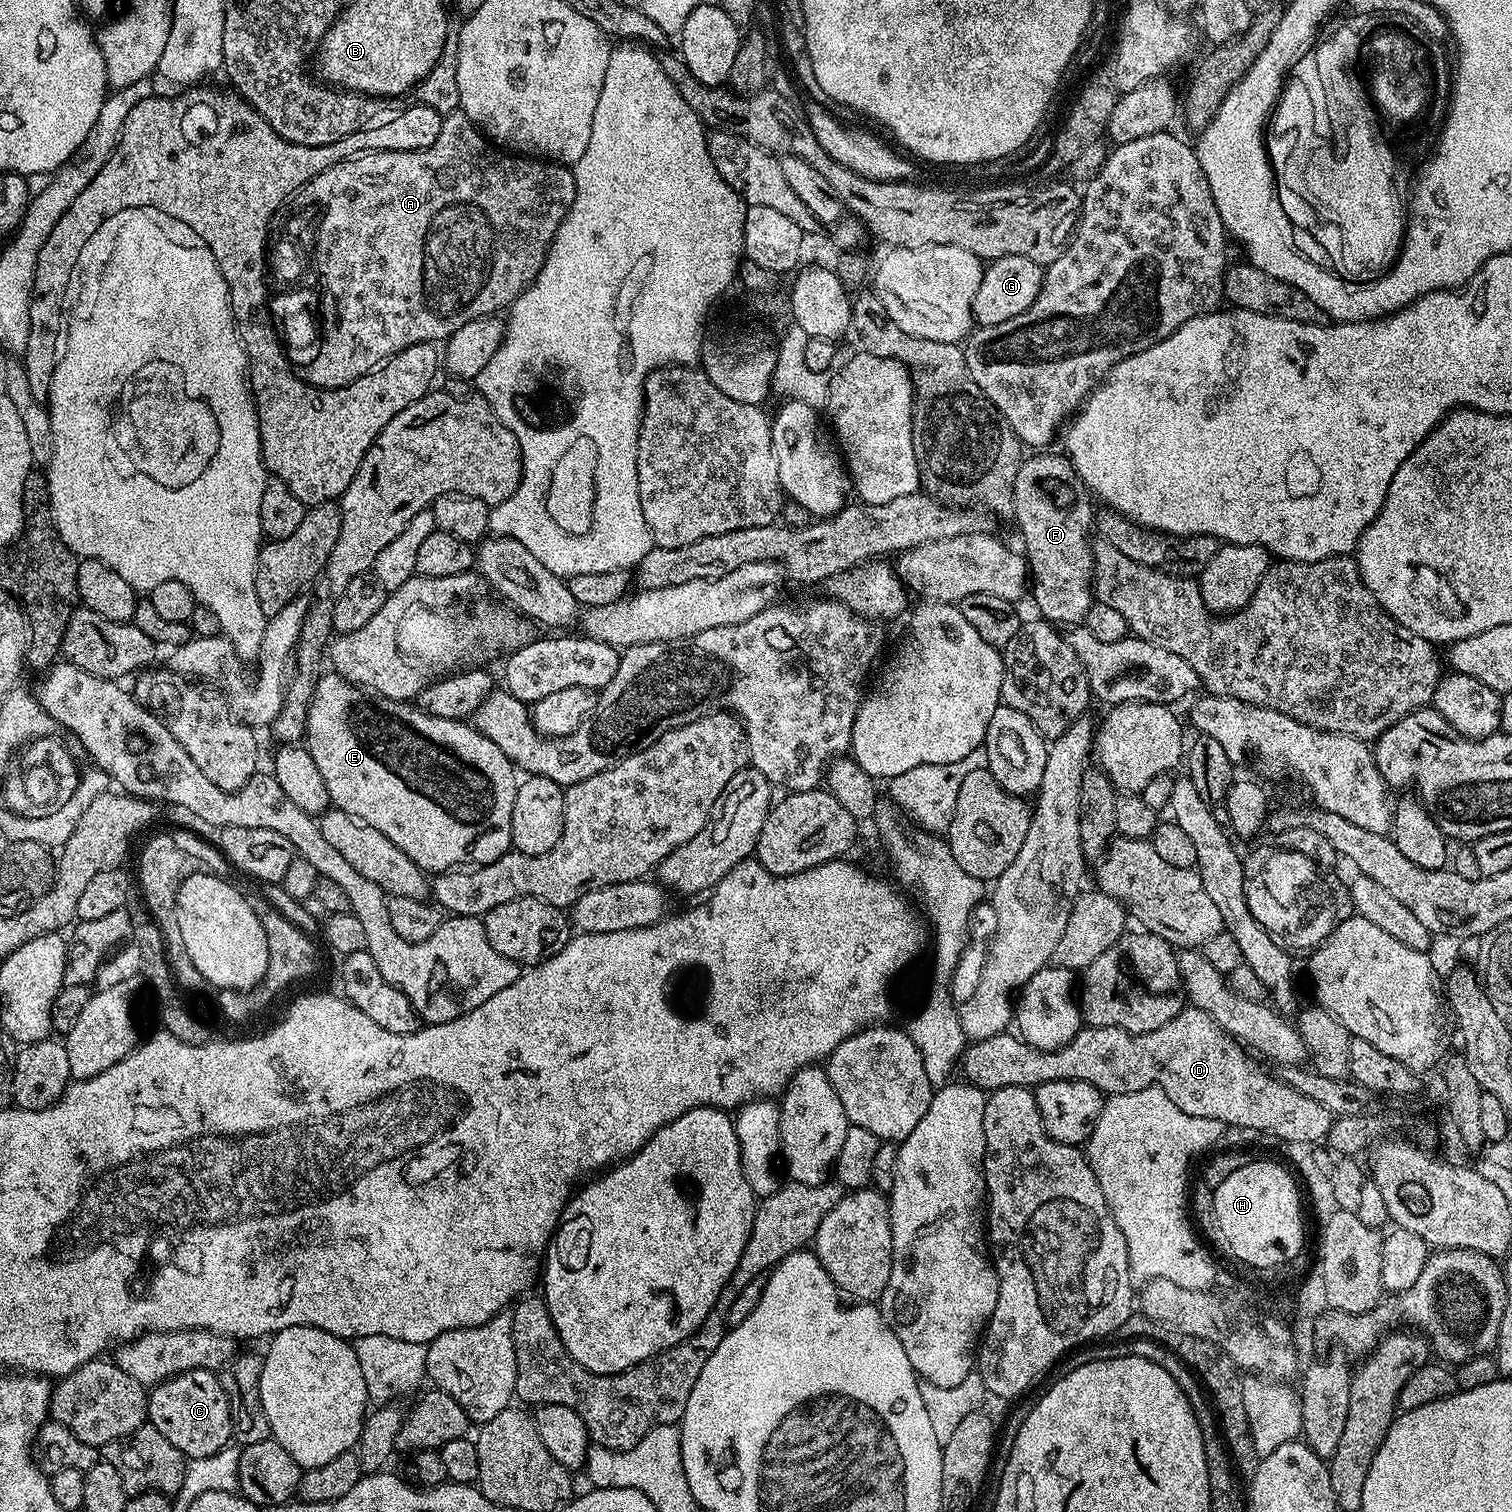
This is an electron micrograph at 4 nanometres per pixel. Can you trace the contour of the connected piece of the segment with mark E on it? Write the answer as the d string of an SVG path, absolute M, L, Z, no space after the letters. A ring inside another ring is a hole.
M324 674L316 682L304 734L308 753L310 758L314 758L323 780L326 781L326 790L330 794L332 804L348 816L357 816L362 818L362 822L370 822L374 830L382 830L382 834L386 834L386 838L390 838L390 842L394 842L394 846L398 846L398 850L402 850L402 854L406 854L406 858L410 858L419 868L423 868L425 873L439 874L449 870L460 870L465 866L489 864L505 856L512 848L512 811L518 772L506 758L506 754L502 754L502 750L498 750L498 746L494 746L494 742L490 742L490 738L483 736L477 728L473 728L471 723L450 718L434 718L434 714L417 707L415 703L377 696L346 682L341 676Z

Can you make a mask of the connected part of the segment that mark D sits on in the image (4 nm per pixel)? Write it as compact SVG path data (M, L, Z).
M1185 1006L1177 1016L1170 1018L1170 1022L1166 1022L1166 1026L1158 1026L1158 1030L1150 1030L1146 1034L1138 1034L1137 1036L1132 1036L1129 1032L1121 1028L1089 1028L1084 1026L1081 1027L1079 1034L1077 1034L1074 1039L1070 1042L1066 1042L1066 1046L1062 1046L1058 1050L1038 1050L1037 1048L1030 1047L1025 1040L1021 1040L1019 1035L1008 1035L1009 1033L1007 1031L999 1032L997 1036L991 1036L985 1040L973 1040L965 1047L962 1057L962 1072L964 1068L963 1079L967 1081L967 1083L975 1084L977 1088L985 1090L995 1090L997 1088L1005 1088L1006 1086L1022 1086L1023 1088L1035 1089L1036 1085L1045 1084L1046 1082L1077 1080L1078 1082L1090 1082L1090 1086L1094 1086L1100 1093L1107 1094L1108 1096L1130 1094L1138 1090L1157 1087L1161 1088L1161 1090L1168 1095L1170 1102L1174 1102L1174 1106L1178 1106L1178 1110L1182 1110L1191 1116L1217 1120L1230 1128L1250 1126L1250 1130L1262 1130L1266 1134L1270 1134L1273 1141L1276 1142L1285 1140L1288 1144L1312 1144L1311 1146L1316 1146L1328 1140L1328 1132L1331 1130L1334 1115L1326 1106L1322 1106L1321 1103L1316 1102L1313 1098L1307 1097L1306 1094L1302 1094L1298 1090L1294 1090L1279 1075L1271 1076L1266 1069L1259 1068L1259 1066L1255 1064L1257 1061L1253 1059L1237 1041L1233 1040L1228 1033L1222 1031L1218 1026L1218 1022L1214 1022L1214 1018L1210 1018L1210 1014L1206 1014L1202 1010L1191 1006Z

